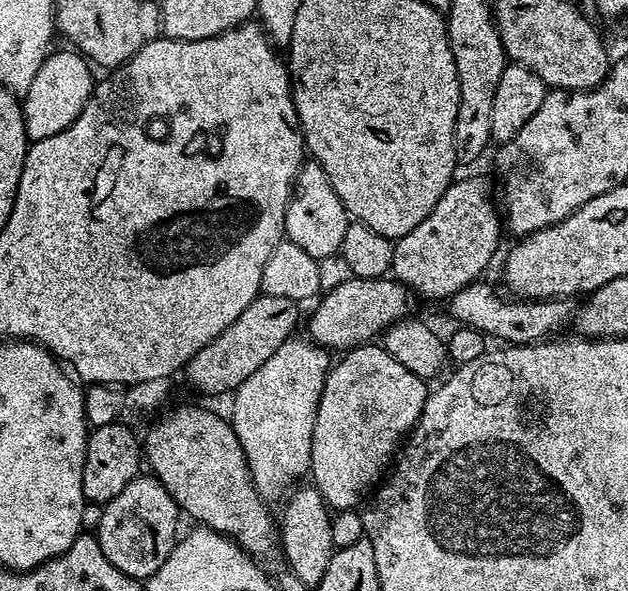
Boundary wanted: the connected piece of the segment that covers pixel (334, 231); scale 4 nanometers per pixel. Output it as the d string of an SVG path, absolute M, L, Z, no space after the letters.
M313 160L303 161L288 204L285 237L292 244L300 244L300 248L304 248L308 256L327 258L341 251L344 232L350 224L351 219L344 204L340 196L336 196L336 188L332 188L332 184L328 184L328 176L324 176L324 168L320 168L320 164Z

